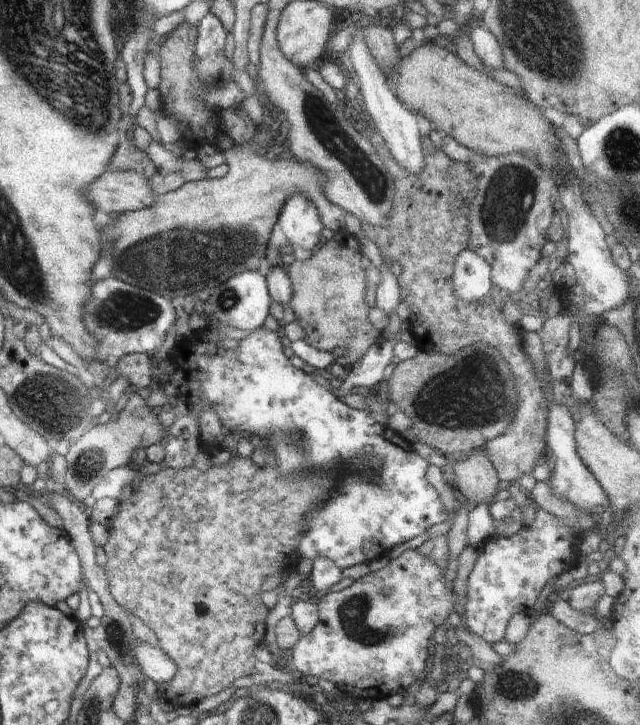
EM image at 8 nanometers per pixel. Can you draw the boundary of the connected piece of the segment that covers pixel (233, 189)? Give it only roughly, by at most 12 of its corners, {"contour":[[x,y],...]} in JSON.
{"contour":[[223,151],[185,182],[99,228],[110,277],[205,297],[264,267],[288,196],[324,227],[347,212],[308,162]]}

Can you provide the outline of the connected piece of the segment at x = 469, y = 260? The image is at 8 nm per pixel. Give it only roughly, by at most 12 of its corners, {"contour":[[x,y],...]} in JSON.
{"contour":[[466,250],[452,275],[454,296],[478,302],[490,292],[490,266]]}

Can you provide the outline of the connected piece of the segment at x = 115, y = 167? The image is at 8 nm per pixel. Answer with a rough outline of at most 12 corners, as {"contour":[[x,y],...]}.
{"contour":[[122,138],[112,155],[111,171],[157,173],[150,156]]}

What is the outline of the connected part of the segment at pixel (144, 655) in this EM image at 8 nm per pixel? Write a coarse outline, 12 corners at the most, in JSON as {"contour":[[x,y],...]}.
{"contour":[[138,643],[141,671],[159,687],[174,678],[176,664],[160,648]]}

